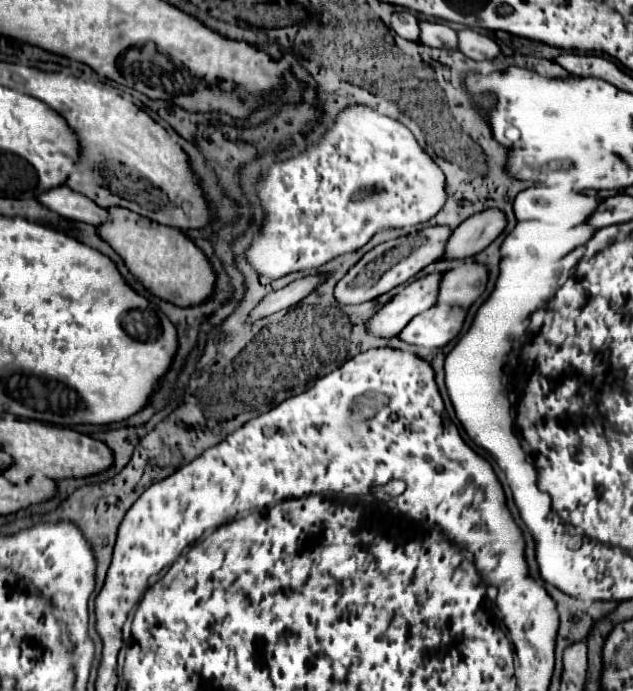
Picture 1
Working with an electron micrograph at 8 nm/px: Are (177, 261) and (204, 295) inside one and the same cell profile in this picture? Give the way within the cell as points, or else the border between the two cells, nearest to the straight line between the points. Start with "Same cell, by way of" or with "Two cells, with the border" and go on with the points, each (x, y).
Same cell, by way of (185, 280)

